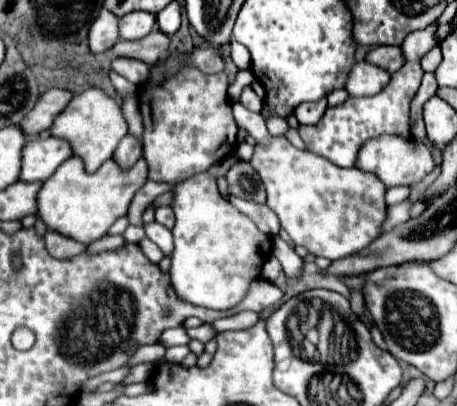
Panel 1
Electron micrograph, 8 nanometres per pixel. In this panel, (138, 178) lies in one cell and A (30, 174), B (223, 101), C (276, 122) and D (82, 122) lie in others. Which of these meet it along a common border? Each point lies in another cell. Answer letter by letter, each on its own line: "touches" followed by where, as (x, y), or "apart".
A: touches (57, 167)
B: touches (147, 166)
C: apart
D: touches (84, 164)

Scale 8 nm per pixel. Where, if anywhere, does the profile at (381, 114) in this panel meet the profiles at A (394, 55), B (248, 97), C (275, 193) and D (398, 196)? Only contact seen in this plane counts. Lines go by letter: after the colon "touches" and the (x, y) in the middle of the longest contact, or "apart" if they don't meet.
A: touches (403, 60)
B: apart
C: touches (328, 159)
D: apart

